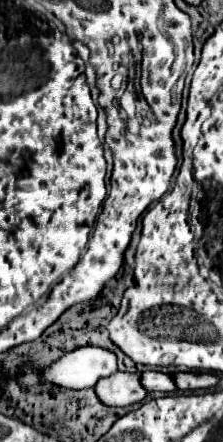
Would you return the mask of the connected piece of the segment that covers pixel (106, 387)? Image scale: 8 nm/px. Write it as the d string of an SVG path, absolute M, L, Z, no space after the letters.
M113 373L103 377L95 385L95 393L101 403L109 407L125 407L137 401L143 401L147 391L139 383L139 373Z

